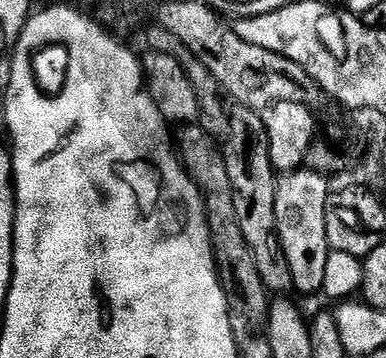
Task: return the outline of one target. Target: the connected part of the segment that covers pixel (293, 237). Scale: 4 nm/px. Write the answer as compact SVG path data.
M295 170L285 173L274 186L278 241L284 258L288 258L288 270L292 270L293 291L306 296L321 293L324 269L332 250L325 230L325 202L332 191L330 184L319 172Z

